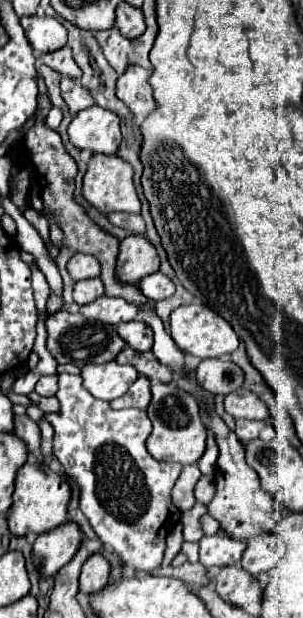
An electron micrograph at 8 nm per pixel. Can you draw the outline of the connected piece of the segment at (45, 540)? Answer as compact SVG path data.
M74 521L62 523L62 527L42 533L36 539L32 549L36 567L44 575L56 575L58 569L62 569L66 563L72 561L72 557L76 555L76 549L80 549L82 539L84 539L84 533Z

